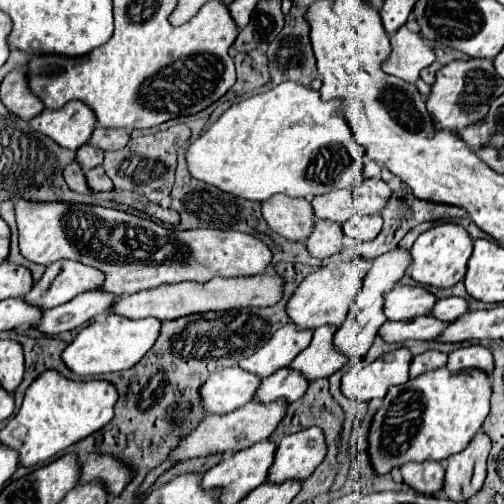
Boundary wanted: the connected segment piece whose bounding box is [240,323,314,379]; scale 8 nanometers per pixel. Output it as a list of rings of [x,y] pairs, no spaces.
[[[288,323],[286,327],[278,329],[260,351],[240,361],[240,367],[264,379],[272,375],[276,369],[288,367],[294,361],[294,357],[310,345],[312,333],[314,329],[308,329],[308,327],[300,329],[298,325]]]

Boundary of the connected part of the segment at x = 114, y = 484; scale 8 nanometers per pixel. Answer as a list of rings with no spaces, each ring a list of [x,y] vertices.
[[[90,453],[86,461],[80,465],[78,483],[92,483],[92,481],[100,481],[106,487],[108,495],[116,497],[122,493],[122,489],[130,481],[130,473],[114,457]]]

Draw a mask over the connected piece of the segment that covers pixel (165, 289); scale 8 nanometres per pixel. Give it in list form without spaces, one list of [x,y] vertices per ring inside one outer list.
[[[278,273],[272,275],[254,275],[254,277],[236,277],[236,279],[222,279],[216,277],[208,283],[176,283],[176,285],[160,285],[156,289],[144,289],[140,293],[132,293],[132,295],[122,295],[120,301],[116,301],[116,309],[112,309],[114,313],[120,313],[124,317],[132,317],[132,319],[142,319],[142,317],[156,317],[160,321],[166,319],[178,319],[190,313],[206,313],[206,311],[230,311],[230,309],[240,309],[240,307],[272,307],[276,305],[284,295],[284,277]]]

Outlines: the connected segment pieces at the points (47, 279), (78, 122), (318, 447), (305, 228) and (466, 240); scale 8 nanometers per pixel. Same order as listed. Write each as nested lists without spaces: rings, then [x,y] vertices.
[[[60,259],[48,265],[44,277],[38,283],[34,283],[32,291],[26,293],[24,299],[32,305],[52,309],[56,305],[70,301],[78,293],[100,287],[104,279],[106,275],[100,269],[82,265],[80,261]]]
[[[68,101],[62,109],[50,111],[44,109],[40,115],[28,121],[28,125],[54,139],[60,147],[76,151],[84,143],[88,143],[94,127],[96,127],[96,117],[88,105],[82,101]]]
[[[308,427],[294,435],[286,435],[276,449],[268,481],[308,479],[326,457],[326,451],[326,439],[320,427]]]
[[[274,195],[262,203],[262,215],[266,223],[286,239],[304,241],[310,237],[314,225],[314,211],[308,199]]]
[[[438,223],[432,229],[424,231],[412,245],[412,271],[414,281],[434,287],[452,287],[466,277],[466,263],[472,255],[472,237],[470,233],[456,223]]]

